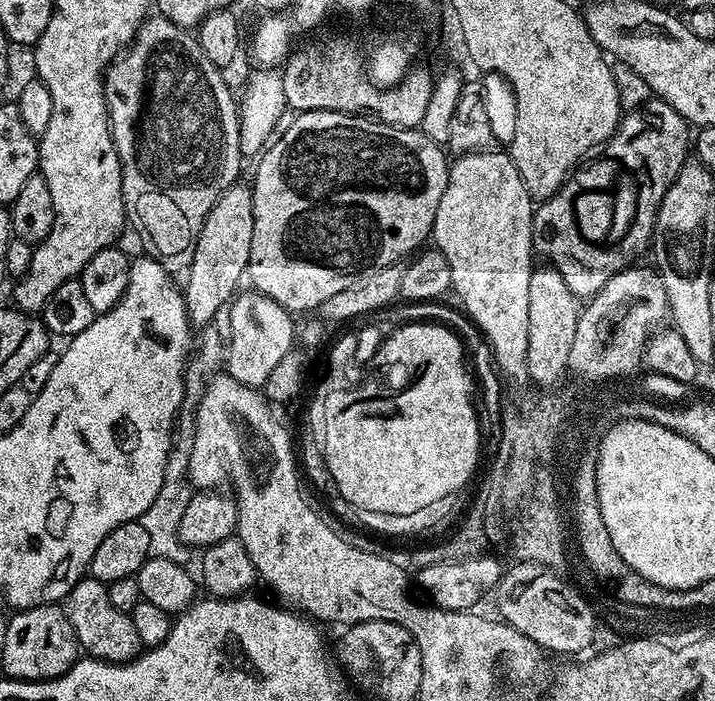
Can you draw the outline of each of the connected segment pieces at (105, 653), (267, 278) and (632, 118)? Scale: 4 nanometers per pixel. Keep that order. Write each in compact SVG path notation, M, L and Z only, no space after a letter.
M80 579L70 590L70 594L64 597L62 607L76 635L77 645L83 651L85 648L88 651L85 653L91 659L105 660L107 664L125 664L140 655L142 645L138 630L134 630L131 615L111 604L108 585L103 584L101 580Z
M334 110L301 112L295 119L288 129L285 127L264 149L258 160L260 165L256 168L256 181L251 181L250 184L254 206L254 238L250 242L246 276L249 281L252 279L251 287L255 291L274 298L274 302L278 302L278 306L282 306L288 312L299 314L308 312L311 308L312 311L319 310L322 302L338 294L338 290L350 290L350 286L358 286L370 274L378 274L378 270L403 261L405 259L403 256L407 252L415 253L421 247L419 244L431 237L434 214L438 210L438 202L442 202L442 194L448 185L450 160L445 149L435 144L419 128L395 128L363 114Z
M655 98L643 104L640 108L634 108L625 111L620 118L620 124L616 128L616 132L602 146L601 154L597 160L589 159L587 162L581 163L569 175L568 179L560 185L560 189L552 195L548 200L541 200L535 205L532 214L532 250L537 257L540 256L541 261L547 262L551 267L557 268L562 274L562 278L566 282L566 286L570 286L570 290L577 298L591 298L596 292L602 290L602 286L606 286L608 279L616 272L621 272L623 268L631 268L637 263L636 260L643 252L649 251L652 243L652 232L656 229L656 211L658 210L662 198L666 194L666 190L674 182L674 178L678 178L678 174L682 170L684 161L690 156L690 125L688 121L682 118L682 114L678 114L678 110L674 110L666 102Z

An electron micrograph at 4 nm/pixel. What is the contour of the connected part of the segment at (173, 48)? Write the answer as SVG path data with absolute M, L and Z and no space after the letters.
M159 14L149 15L143 26L136 31L136 36L131 44L112 61L112 65L104 73L104 97L108 103L108 121L112 127L114 146L118 150L118 158L122 166L122 198L124 199L127 223L140 235L140 240L144 243L143 251L173 274L179 273L179 268L181 271L187 270L191 266L200 231L210 214L210 210L216 205L220 195L230 185L241 179L240 163L242 163L242 157L238 142L238 134L240 133L238 100L235 95L232 97L232 92L228 89L224 76L225 73L216 68L214 62L210 62L210 58L206 58L206 54L202 54L202 46L196 41L195 35L189 29L180 28Z

